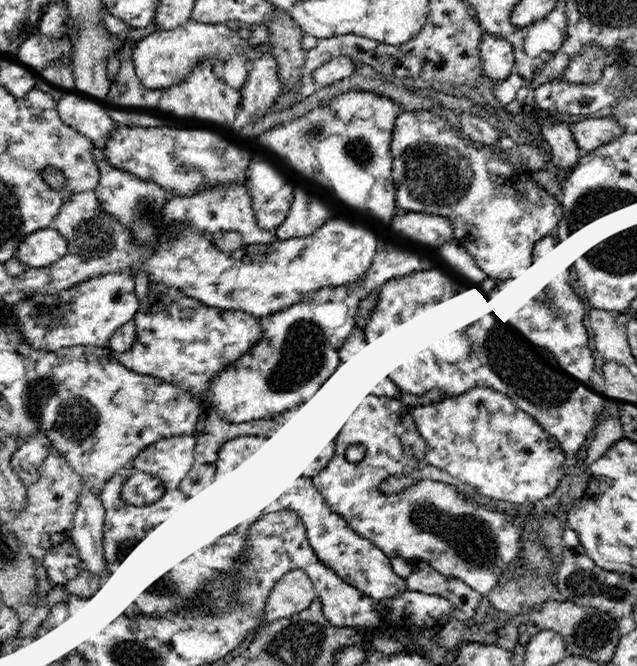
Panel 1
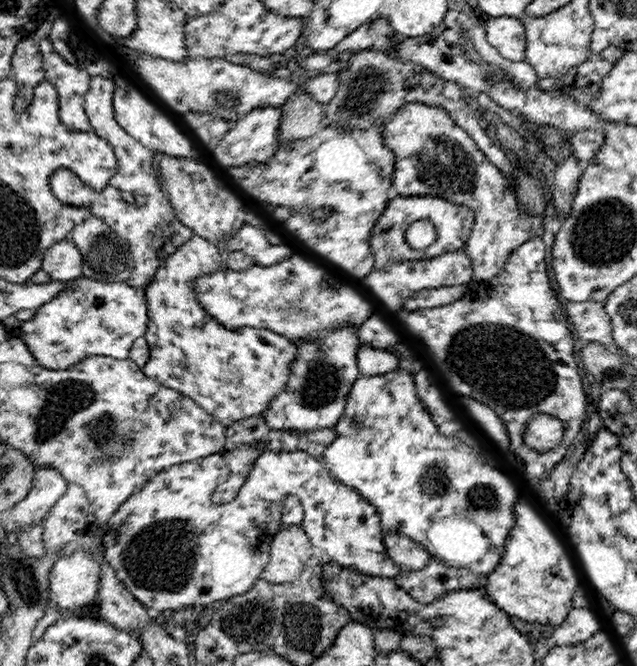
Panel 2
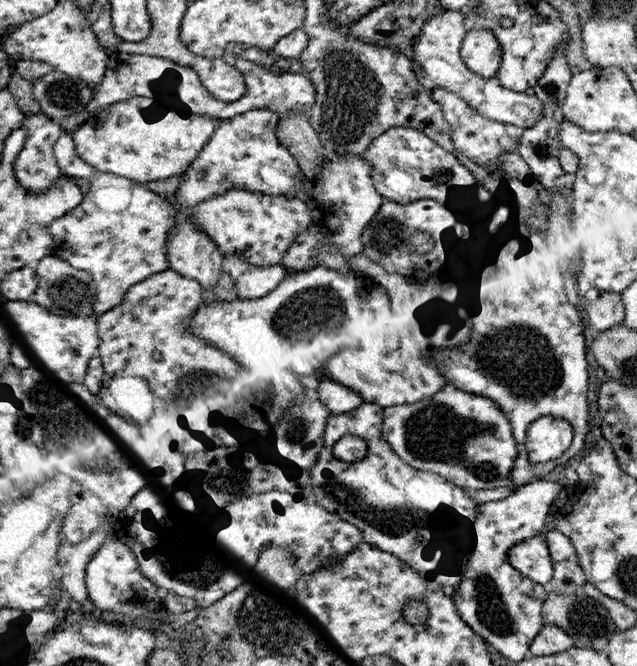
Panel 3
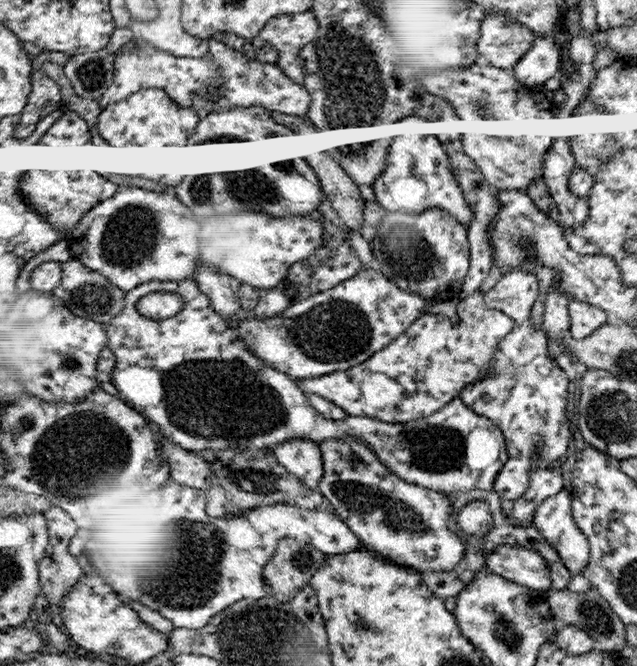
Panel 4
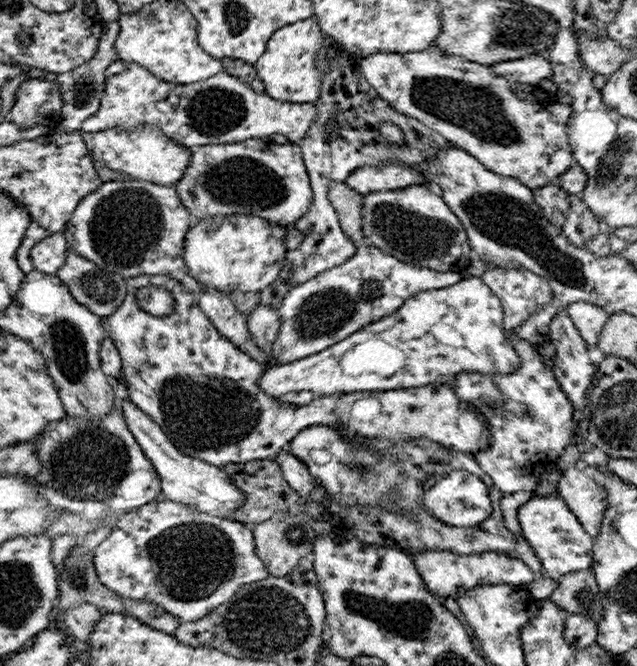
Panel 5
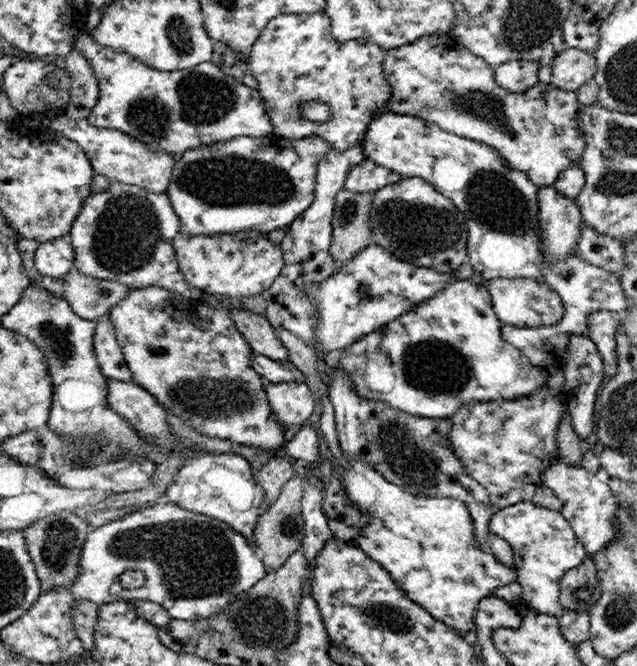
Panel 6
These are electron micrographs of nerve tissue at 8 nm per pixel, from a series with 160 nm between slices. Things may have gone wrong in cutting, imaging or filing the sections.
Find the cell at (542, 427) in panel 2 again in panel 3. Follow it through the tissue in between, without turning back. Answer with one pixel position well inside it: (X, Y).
(549, 437)

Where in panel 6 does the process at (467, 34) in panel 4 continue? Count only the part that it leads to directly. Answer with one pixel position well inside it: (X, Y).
(404, 7)

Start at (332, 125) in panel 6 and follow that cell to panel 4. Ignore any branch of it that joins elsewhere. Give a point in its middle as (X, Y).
(287, 33)

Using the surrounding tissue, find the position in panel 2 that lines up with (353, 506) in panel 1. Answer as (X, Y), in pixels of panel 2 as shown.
(358, 480)

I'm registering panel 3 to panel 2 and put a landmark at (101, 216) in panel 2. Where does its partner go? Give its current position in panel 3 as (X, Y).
(63, 243)

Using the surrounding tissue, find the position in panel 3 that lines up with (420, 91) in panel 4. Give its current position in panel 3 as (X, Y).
(403, 102)

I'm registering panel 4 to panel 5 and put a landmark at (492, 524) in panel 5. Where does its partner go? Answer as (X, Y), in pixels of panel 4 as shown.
(494, 537)

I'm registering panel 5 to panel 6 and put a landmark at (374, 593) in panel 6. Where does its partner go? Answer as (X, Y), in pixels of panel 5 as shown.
(383, 590)

